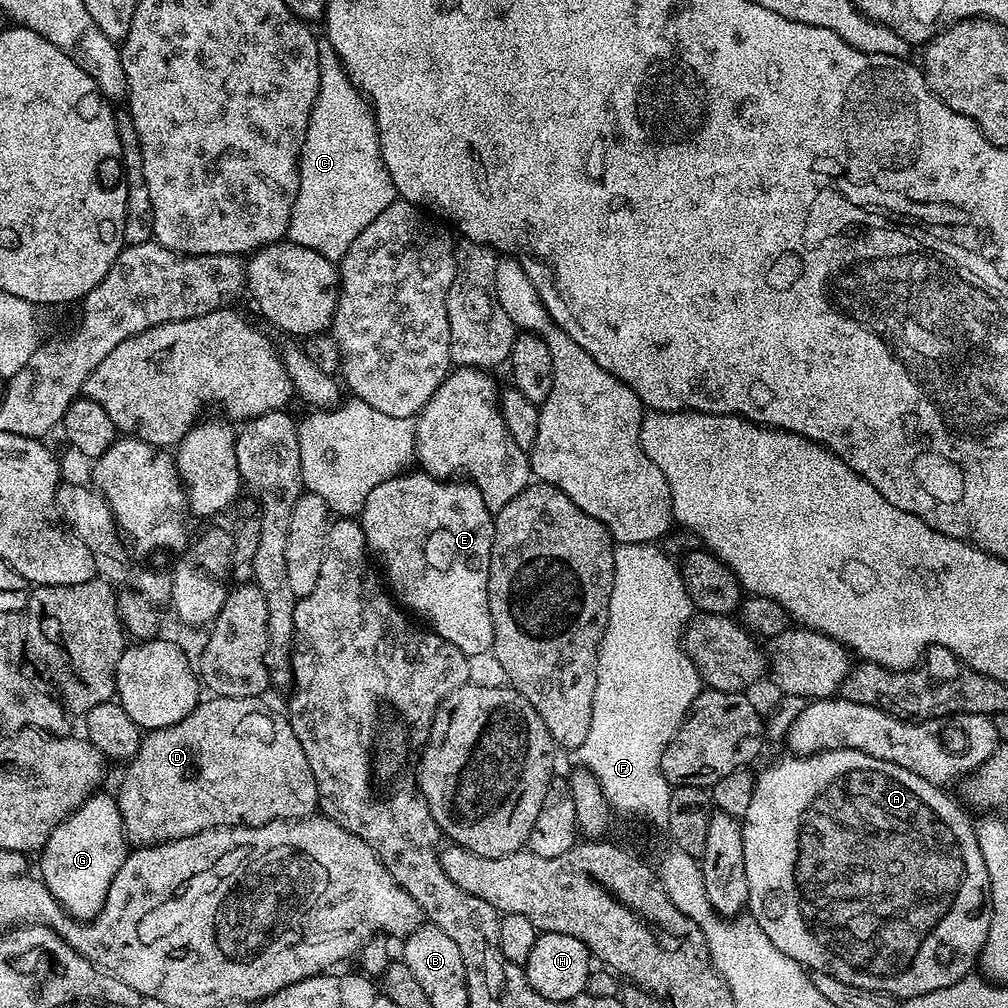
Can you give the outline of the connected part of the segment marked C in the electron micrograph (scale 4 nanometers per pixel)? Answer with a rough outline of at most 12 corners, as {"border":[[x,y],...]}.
{"border":[[321,47],[287,239],[339,262],[395,199],[376,117]]}

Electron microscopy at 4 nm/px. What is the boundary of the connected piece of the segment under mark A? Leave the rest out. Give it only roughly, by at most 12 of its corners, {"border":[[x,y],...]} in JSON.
{"border":[[853,748],[742,817],[751,919],[897,998],[969,975],[973,821]]}

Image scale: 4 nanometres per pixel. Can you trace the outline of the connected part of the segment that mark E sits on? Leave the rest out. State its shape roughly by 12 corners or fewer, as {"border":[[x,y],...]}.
{"border":[[390,477],[362,523],[387,587],[490,652],[496,529],[476,484]]}

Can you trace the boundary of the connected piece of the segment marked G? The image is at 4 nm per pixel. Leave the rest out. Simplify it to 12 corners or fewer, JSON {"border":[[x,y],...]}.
{"border":[[117,797],[52,831],[38,876],[73,913],[102,910],[128,857]]}

